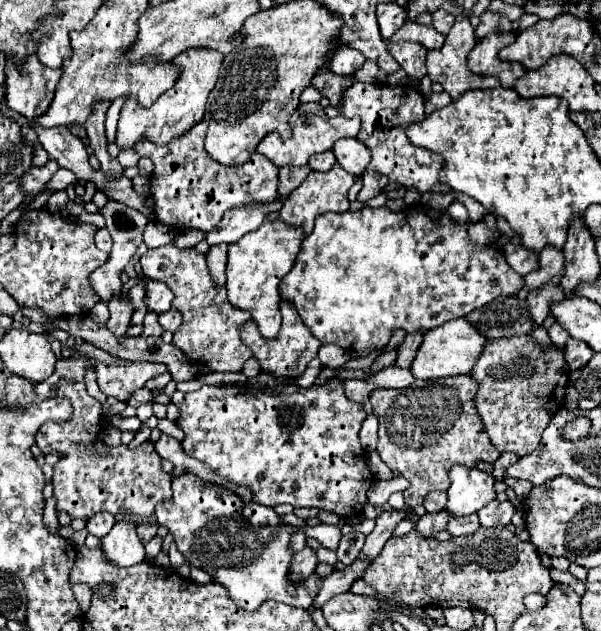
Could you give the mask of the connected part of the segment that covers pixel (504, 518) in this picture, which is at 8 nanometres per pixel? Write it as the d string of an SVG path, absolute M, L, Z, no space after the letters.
M493 500L487 506L483 506L477 514L479 514L481 526L487 526L487 528L491 528L491 526L507 526L511 522L511 516L515 514L515 508L511 506L511 502Z

